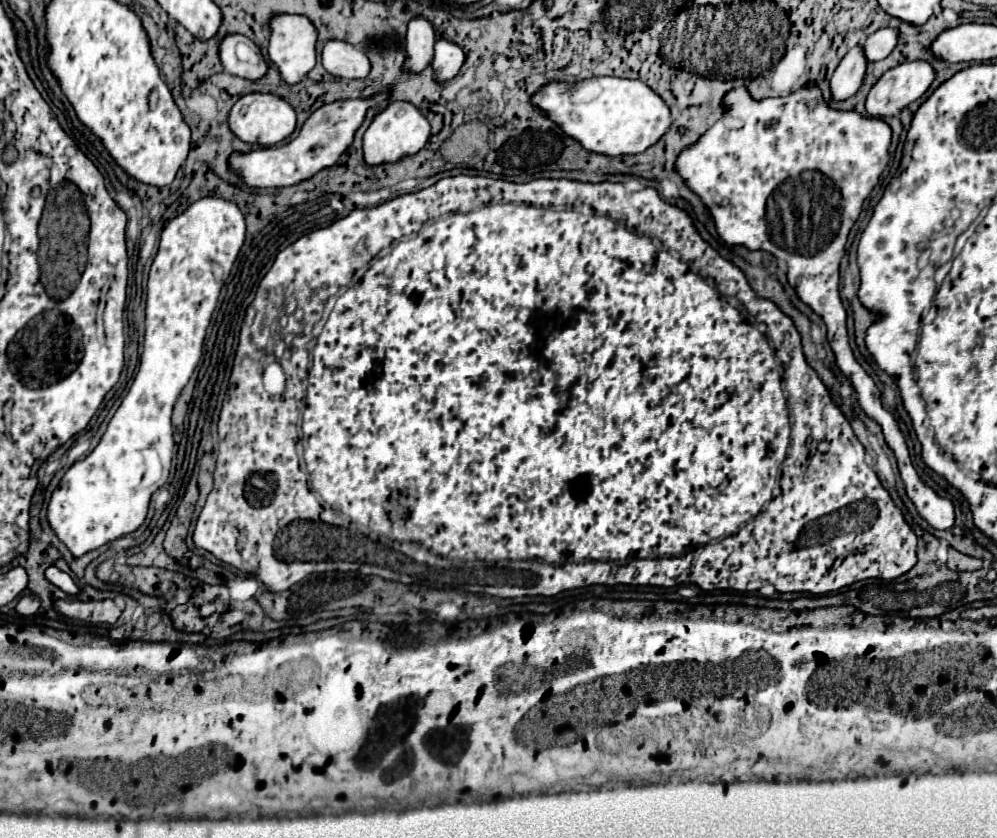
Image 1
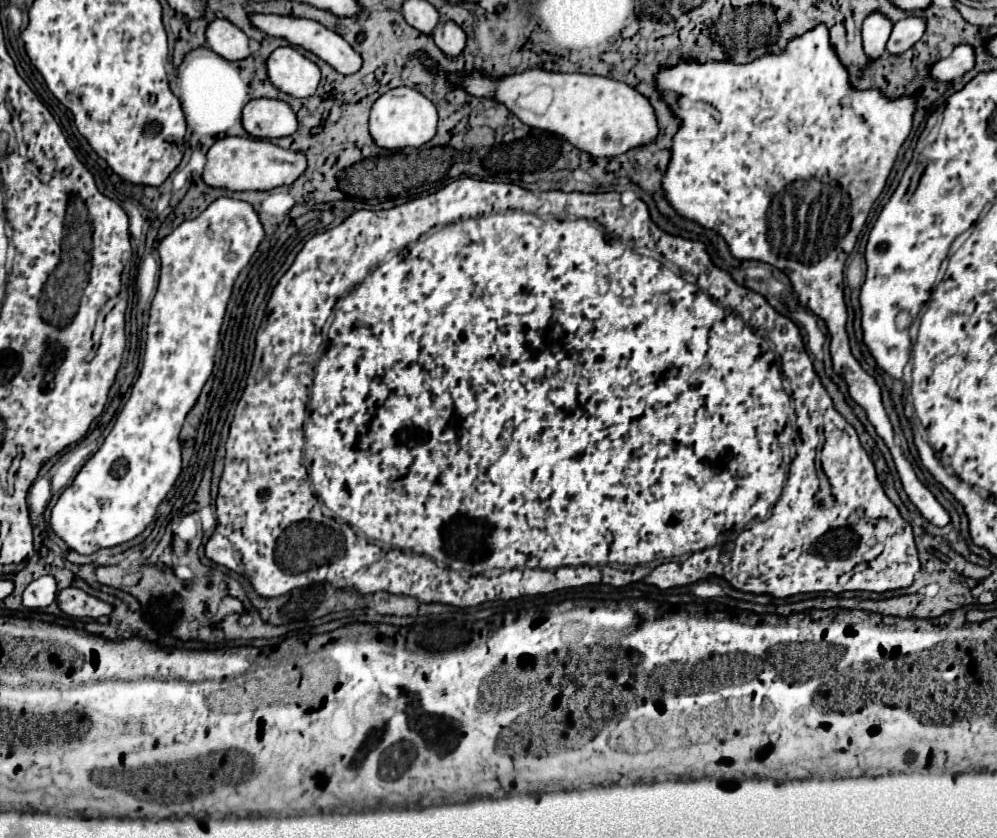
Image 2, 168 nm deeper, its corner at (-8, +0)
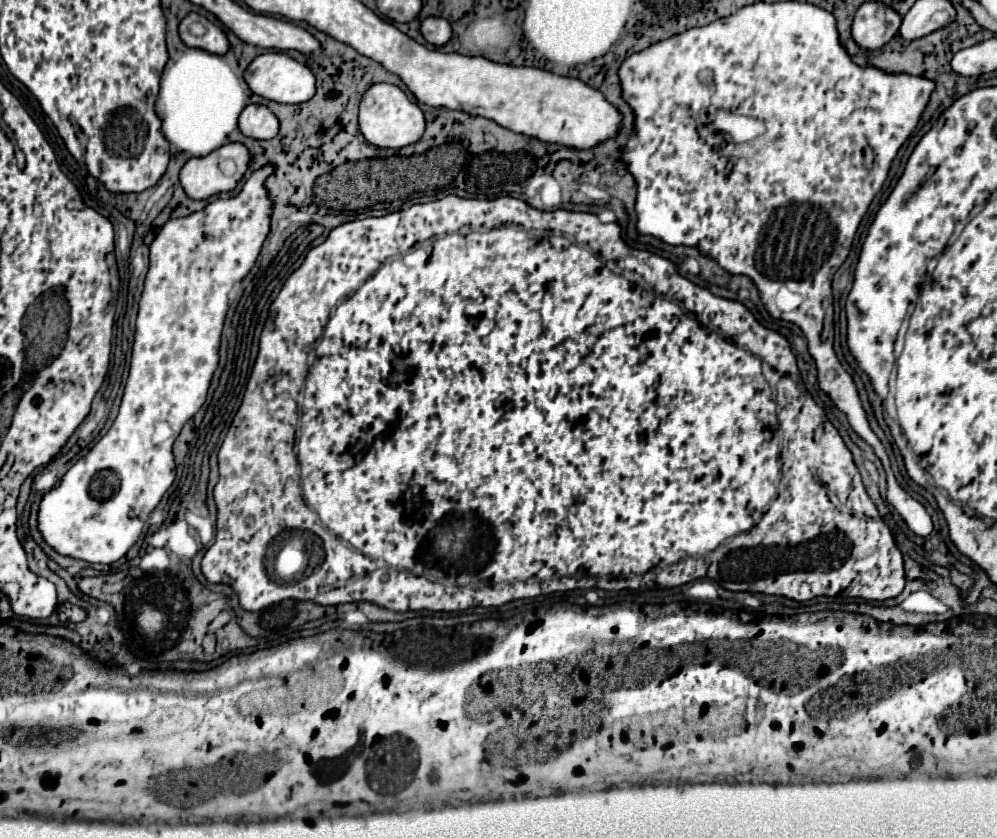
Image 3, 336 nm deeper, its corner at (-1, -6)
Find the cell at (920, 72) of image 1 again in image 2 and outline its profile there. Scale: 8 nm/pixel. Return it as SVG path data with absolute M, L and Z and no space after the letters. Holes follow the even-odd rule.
M960 44L944 62L936 62L936 66L932 66L932 78L940 82L952 82L970 72L974 64L976 64L974 48L970 44Z

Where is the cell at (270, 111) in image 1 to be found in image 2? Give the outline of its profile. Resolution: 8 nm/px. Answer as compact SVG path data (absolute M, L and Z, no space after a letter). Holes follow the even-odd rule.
M254 98L242 112L244 130L256 138L282 138L296 132L296 114L282 100Z

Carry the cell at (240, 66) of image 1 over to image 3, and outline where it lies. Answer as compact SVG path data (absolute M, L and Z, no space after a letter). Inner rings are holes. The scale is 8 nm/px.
M201 14L185 16L183 22L179 24L179 34L181 34L181 40L191 48L199 48L199 50L205 50L205 52L211 52L211 54L217 54L217 56L227 54L227 50L229 50L229 40L227 40L225 32ZM193 22L201 22L207 28L207 32L203 36L191 34L189 24L193 24Z

